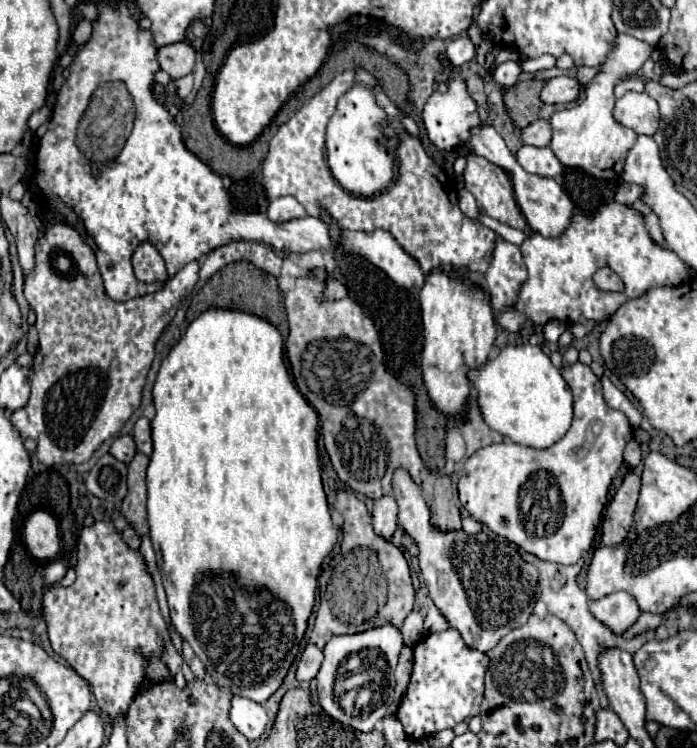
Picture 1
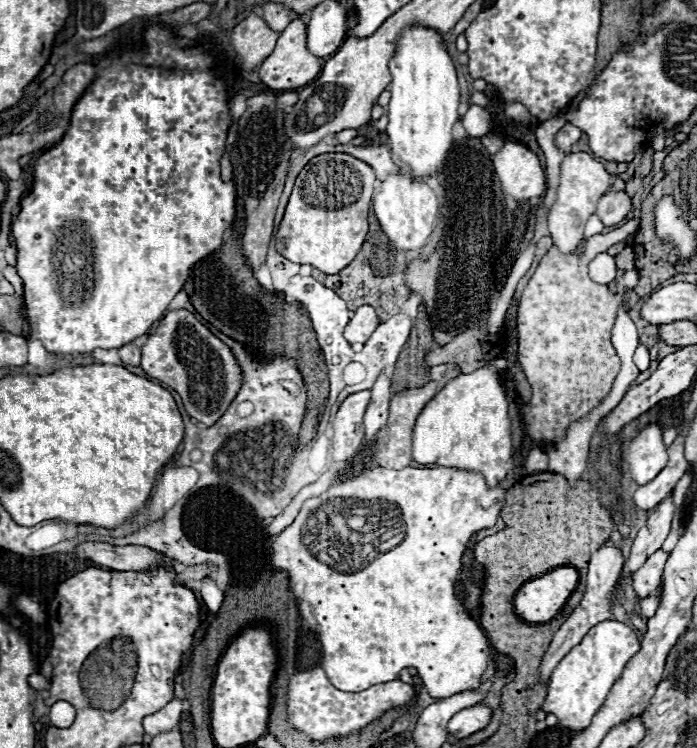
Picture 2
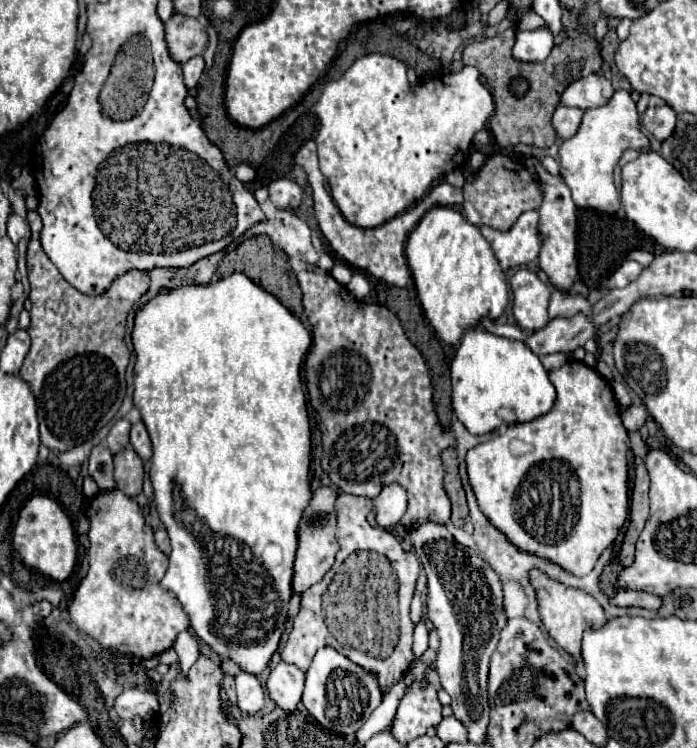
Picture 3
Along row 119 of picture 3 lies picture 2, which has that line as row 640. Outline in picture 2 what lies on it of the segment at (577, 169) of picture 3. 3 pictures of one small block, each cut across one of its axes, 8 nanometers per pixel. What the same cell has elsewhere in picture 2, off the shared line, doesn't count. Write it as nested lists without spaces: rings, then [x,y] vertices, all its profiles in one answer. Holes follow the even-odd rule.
[[[606,620],[596,624],[584,636],[584,640],[576,648],[572,648],[554,668],[548,686],[548,696],[542,704],[542,710],[556,714],[562,728],[574,732],[584,730],[590,724],[592,716],[600,710],[600,704],[604,704],[612,684],[622,674],[628,660],[638,650],[640,650],[640,642],[632,628],[616,620]]]

